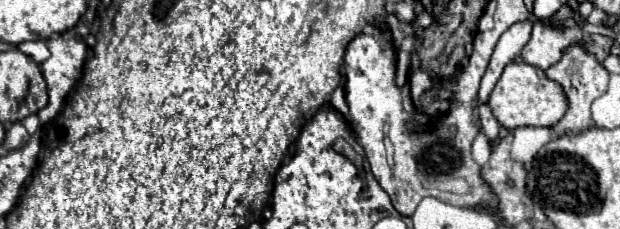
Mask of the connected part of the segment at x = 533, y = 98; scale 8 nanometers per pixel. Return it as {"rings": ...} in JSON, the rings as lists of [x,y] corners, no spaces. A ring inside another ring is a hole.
{"rings":[[[512,62],[504,68],[500,80],[496,82],[488,106],[500,126],[516,130],[522,126],[554,126],[564,116],[568,102],[560,84],[548,80],[544,72],[526,62]]]}

